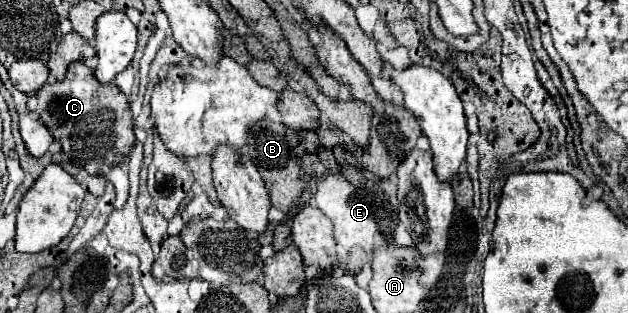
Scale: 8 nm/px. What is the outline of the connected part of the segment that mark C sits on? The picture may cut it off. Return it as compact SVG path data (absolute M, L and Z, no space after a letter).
M82 60L68 68L62 82L48 82L42 86L42 90L28 100L28 108L50 128L54 138L60 142L62 152L92 176L100 176L106 166L110 168L120 164L136 142L126 96L114 84L100 84L92 68L88 68Z

